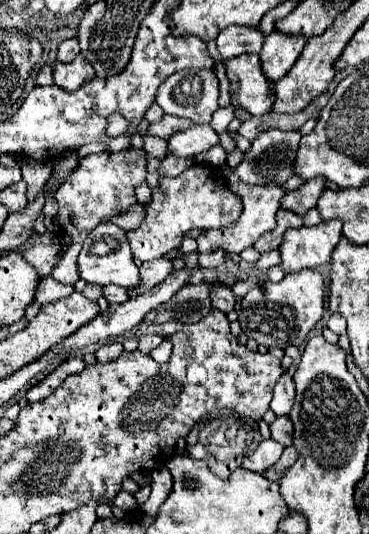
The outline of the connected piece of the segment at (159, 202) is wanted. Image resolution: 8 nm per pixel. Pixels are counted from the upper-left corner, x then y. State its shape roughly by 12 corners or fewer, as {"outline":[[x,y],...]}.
{"outline":[[220,169],[162,177],[144,223],[126,231],[152,261],[190,229],[220,229],[242,213]]}

